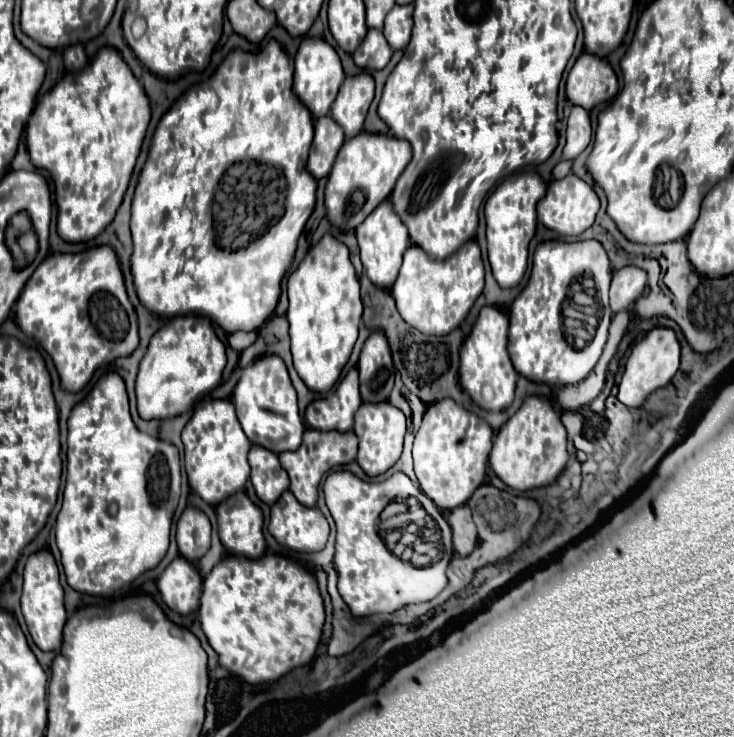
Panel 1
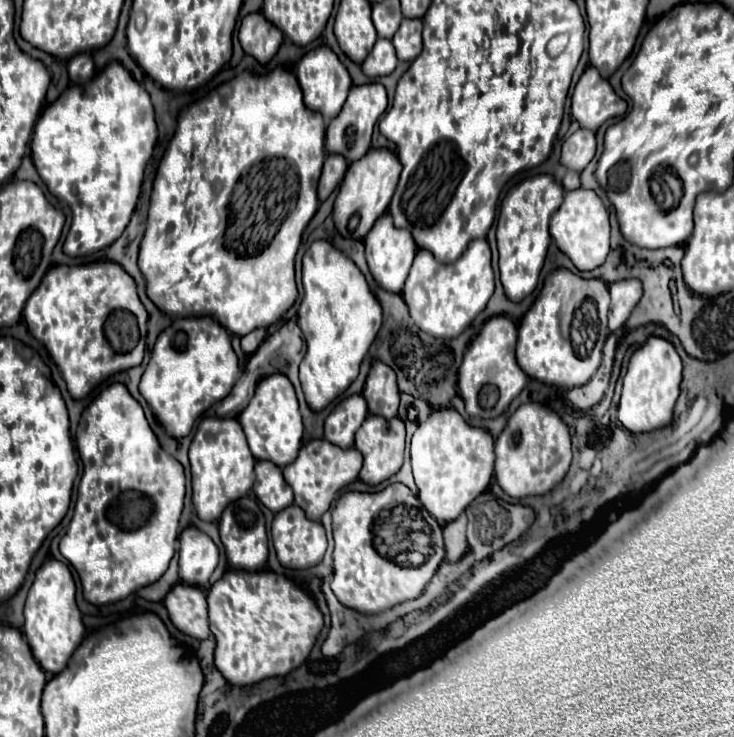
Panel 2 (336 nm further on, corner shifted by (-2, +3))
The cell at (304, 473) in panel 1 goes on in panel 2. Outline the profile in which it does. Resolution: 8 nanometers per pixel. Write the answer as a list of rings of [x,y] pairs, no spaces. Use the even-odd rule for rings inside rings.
[[[310,440],[300,448],[298,458],[288,464],[282,472],[284,480],[294,490],[294,502],[306,512],[310,520],[320,520],[320,516],[330,508],[336,492],[358,478],[360,468],[362,454],[356,448],[338,448],[328,440]]]

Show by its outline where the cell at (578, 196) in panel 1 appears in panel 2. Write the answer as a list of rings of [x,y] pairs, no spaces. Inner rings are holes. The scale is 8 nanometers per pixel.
[[[576,188],[564,194],[564,202],[550,218],[550,234],[556,246],[574,262],[578,270],[594,270],[606,260],[610,250],[610,222],[608,210],[594,190]]]

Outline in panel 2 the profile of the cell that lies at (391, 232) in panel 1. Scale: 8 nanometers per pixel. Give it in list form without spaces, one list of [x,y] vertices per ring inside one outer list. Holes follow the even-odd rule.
[[[386,212],[382,214],[372,230],[366,234],[364,238],[364,246],[366,246],[366,260],[368,260],[368,268],[370,268],[370,274],[372,278],[388,292],[400,292],[404,282],[406,282],[406,276],[408,276],[408,270],[412,266],[412,260],[414,260],[414,254],[416,254],[416,244],[414,244],[414,238],[410,236],[410,232],[406,232],[404,228],[396,228],[392,224],[392,216]]]

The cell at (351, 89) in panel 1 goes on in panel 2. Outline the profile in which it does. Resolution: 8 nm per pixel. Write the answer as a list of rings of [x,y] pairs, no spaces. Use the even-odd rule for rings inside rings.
[[[372,82],[372,84],[362,84],[362,86],[352,86],[348,100],[342,108],[342,112],[328,124],[326,130],[326,152],[342,154],[348,162],[354,162],[362,158],[370,150],[370,138],[376,120],[388,106],[388,96],[382,84]]]

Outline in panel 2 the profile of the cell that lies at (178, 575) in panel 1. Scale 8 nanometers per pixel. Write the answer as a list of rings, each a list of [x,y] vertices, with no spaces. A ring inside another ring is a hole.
[[[178,582],[164,598],[164,606],[170,614],[172,624],[198,640],[210,636],[208,614],[206,614],[206,594],[198,586]]]

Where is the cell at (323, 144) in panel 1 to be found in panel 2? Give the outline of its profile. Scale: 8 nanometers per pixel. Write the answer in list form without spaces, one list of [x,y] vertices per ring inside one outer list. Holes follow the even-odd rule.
[[[328,154],[324,160],[324,168],[322,168],[322,176],[318,182],[318,198],[326,200],[332,190],[342,182],[342,176],[348,168],[348,162],[342,160],[342,156],[338,154]]]

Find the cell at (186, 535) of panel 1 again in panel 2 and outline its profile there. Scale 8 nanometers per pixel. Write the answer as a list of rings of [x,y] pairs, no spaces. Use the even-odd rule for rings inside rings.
[[[188,526],[180,534],[180,580],[192,586],[206,586],[218,564],[218,548],[212,538],[196,526]]]

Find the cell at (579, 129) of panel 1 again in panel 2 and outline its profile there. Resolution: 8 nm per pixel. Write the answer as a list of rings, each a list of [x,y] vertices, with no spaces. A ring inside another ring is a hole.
[[[578,128],[572,136],[568,136],[562,144],[562,156],[560,162],[568,168],[568,170],[584,170],[588,166],[588,162],[594,158],[596,152],[596,140],[594,140],[594,132],[588,128]]]

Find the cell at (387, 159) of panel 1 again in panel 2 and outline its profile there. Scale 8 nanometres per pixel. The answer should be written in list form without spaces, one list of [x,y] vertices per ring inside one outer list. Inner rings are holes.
[[[370,148],[370,152],[366,152],[366,156],[362,156],[362,160],[356,160],[354,164],[348,166],[346,176],[340,184],[336,202],[334,202],[334,212],[332,212],[332,220],[336,224],[336,230],[344,236],[344,238],[356,238],[362,240],[366,236],[366,232],[372,228],[374,220],[378,216],[382,216],[390,204],[390,198],[394,194],[394,188],[398,184],[398,176],[402,172],[402,164],[396,158],[394,152],[390,152],[388,148]],[[352,214],[358,214],[360,222],[358,226],[350,232],[348,230],[348,220]]]

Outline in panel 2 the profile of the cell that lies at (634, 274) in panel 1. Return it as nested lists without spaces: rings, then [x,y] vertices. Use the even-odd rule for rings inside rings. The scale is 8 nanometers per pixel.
[[[636,278],[612,282],[610,298],[612,298],[612,302],[610,302],[610,312],[608,312],[608,328],[614,332],[624,326],[632,308],[642,298],[642,282]]]

